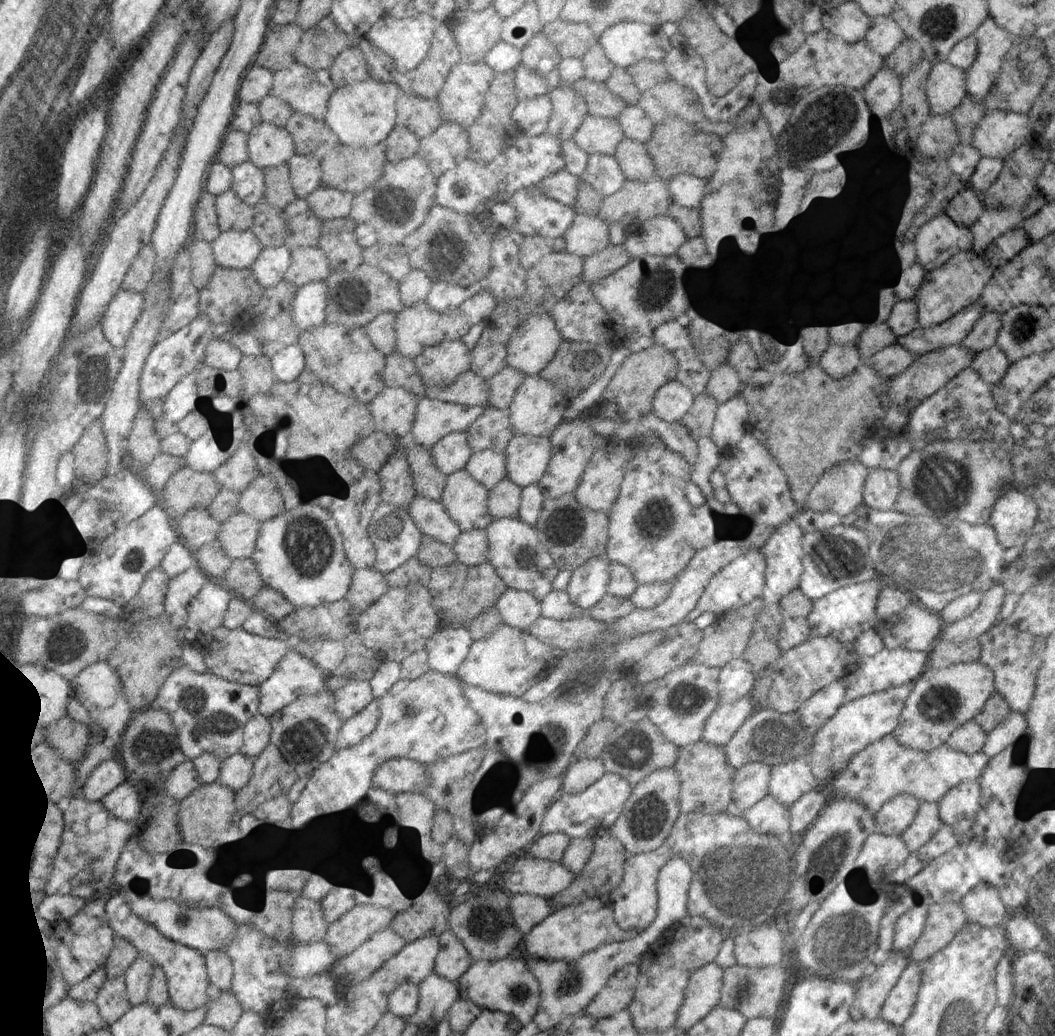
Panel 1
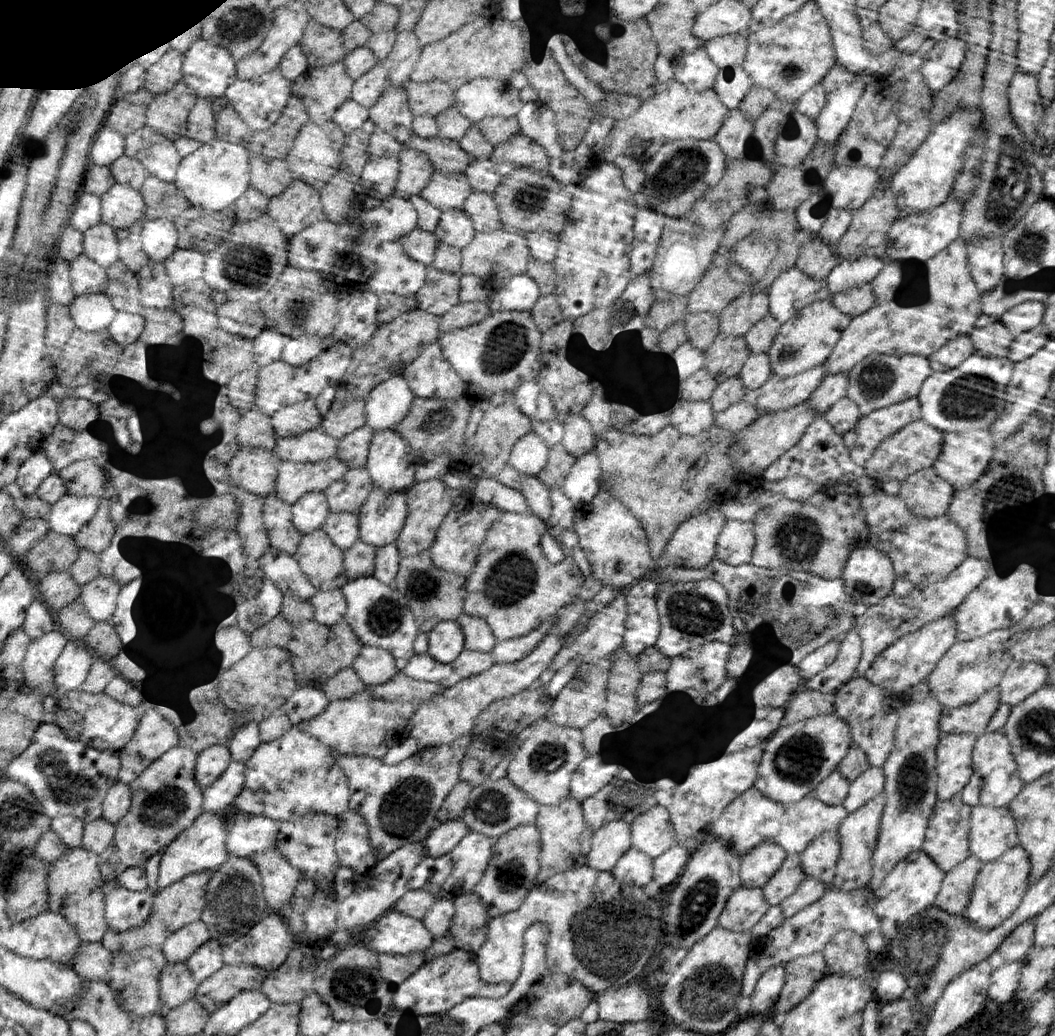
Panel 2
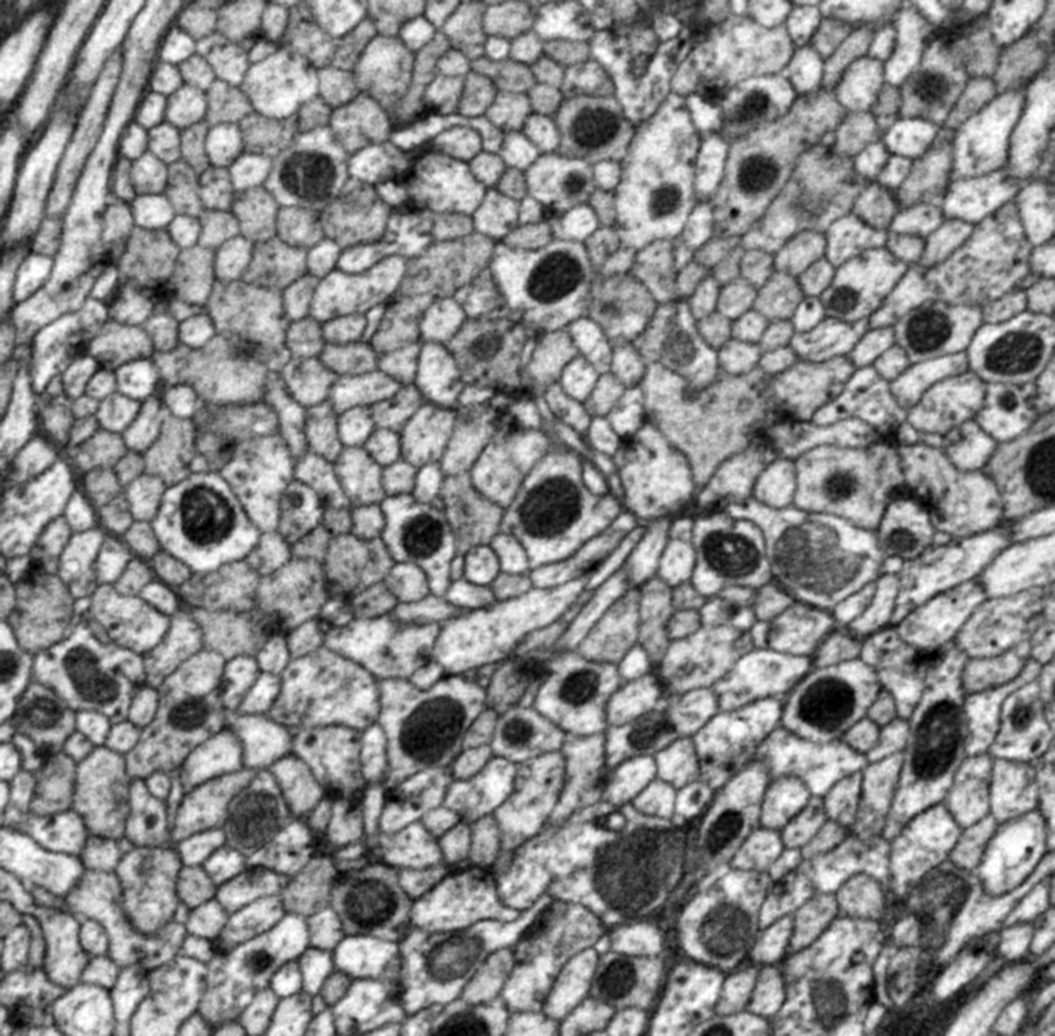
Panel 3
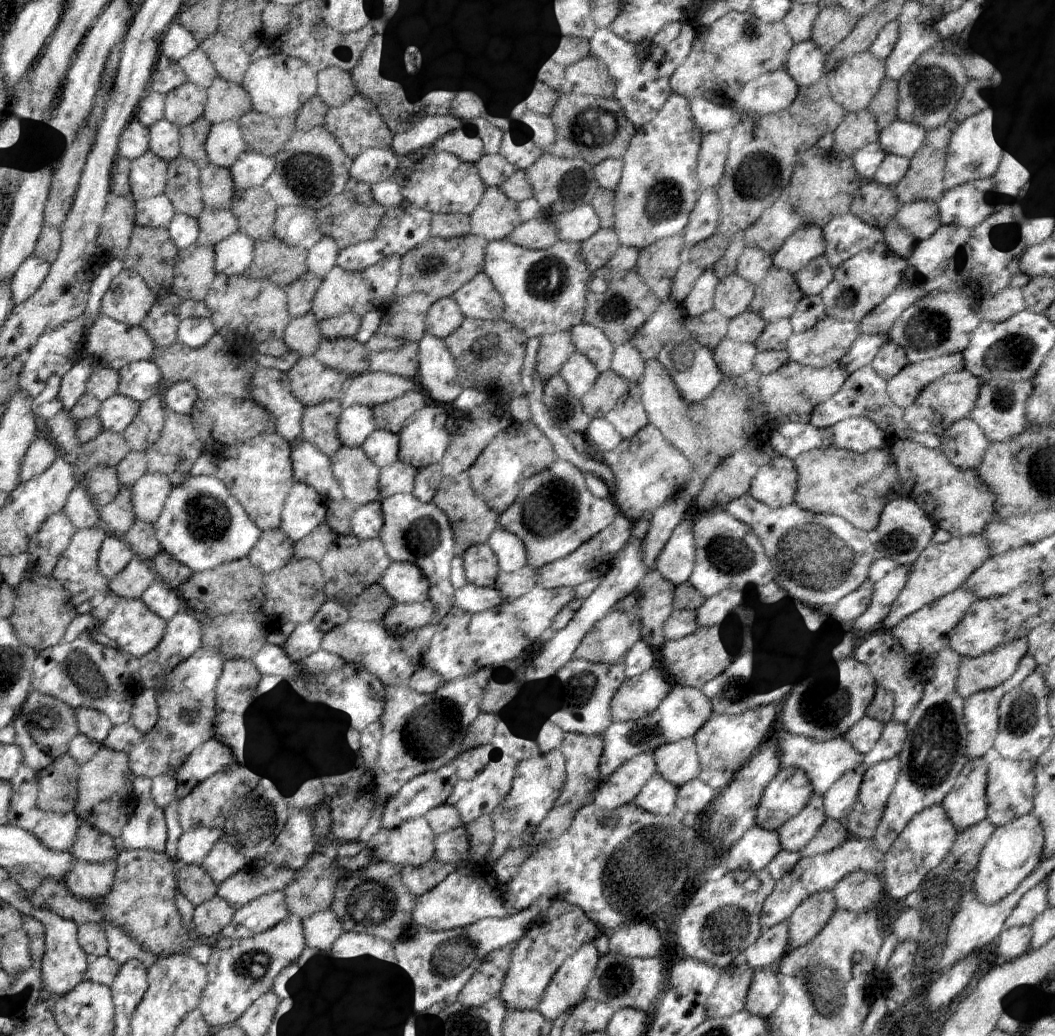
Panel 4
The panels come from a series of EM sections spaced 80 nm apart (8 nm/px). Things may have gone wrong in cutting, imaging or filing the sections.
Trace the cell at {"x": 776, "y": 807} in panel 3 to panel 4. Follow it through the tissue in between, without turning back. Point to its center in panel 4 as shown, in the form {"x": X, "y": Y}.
{"x": 788, "y": 793}

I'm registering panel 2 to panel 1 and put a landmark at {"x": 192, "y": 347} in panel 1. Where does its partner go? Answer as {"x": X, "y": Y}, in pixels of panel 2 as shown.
{"x": 47, "y": 412}

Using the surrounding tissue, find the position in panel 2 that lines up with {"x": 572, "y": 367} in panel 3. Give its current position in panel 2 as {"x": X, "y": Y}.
{"x": 522, "y": 439}

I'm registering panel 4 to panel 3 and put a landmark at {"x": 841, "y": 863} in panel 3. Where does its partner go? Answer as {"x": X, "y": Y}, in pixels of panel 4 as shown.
{"x": 841, "y": 863}

